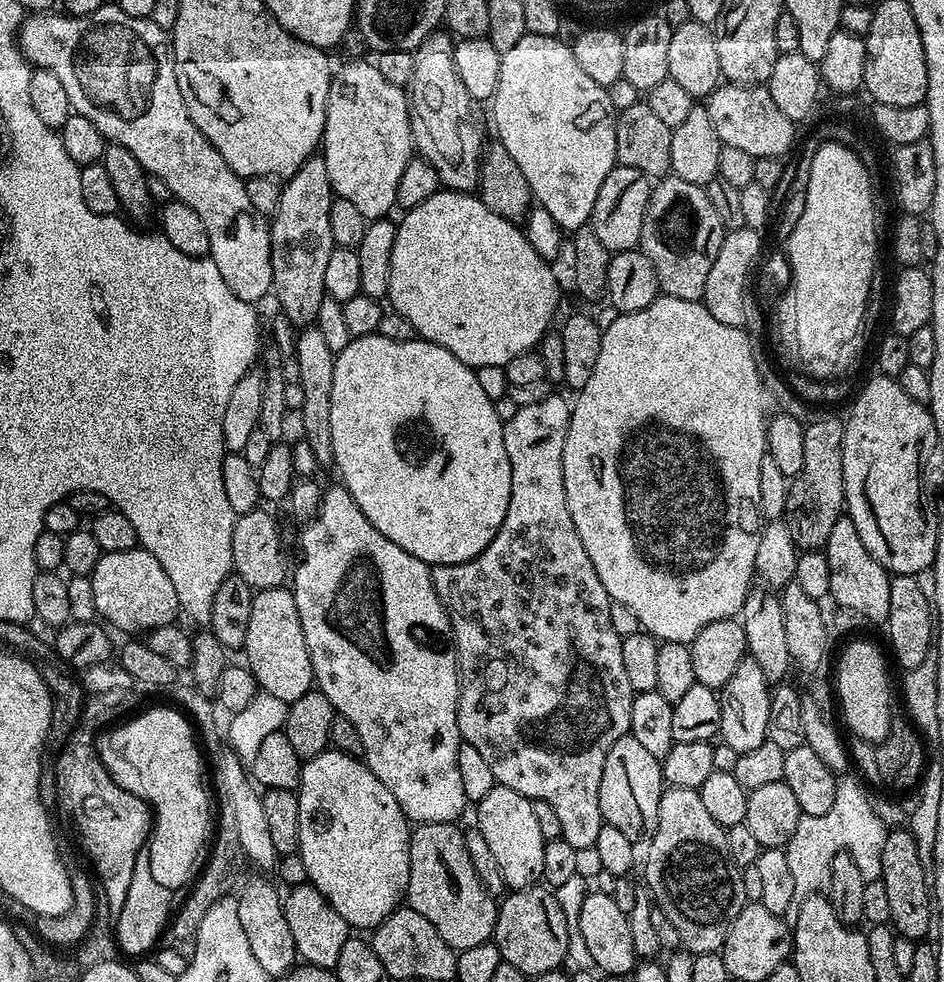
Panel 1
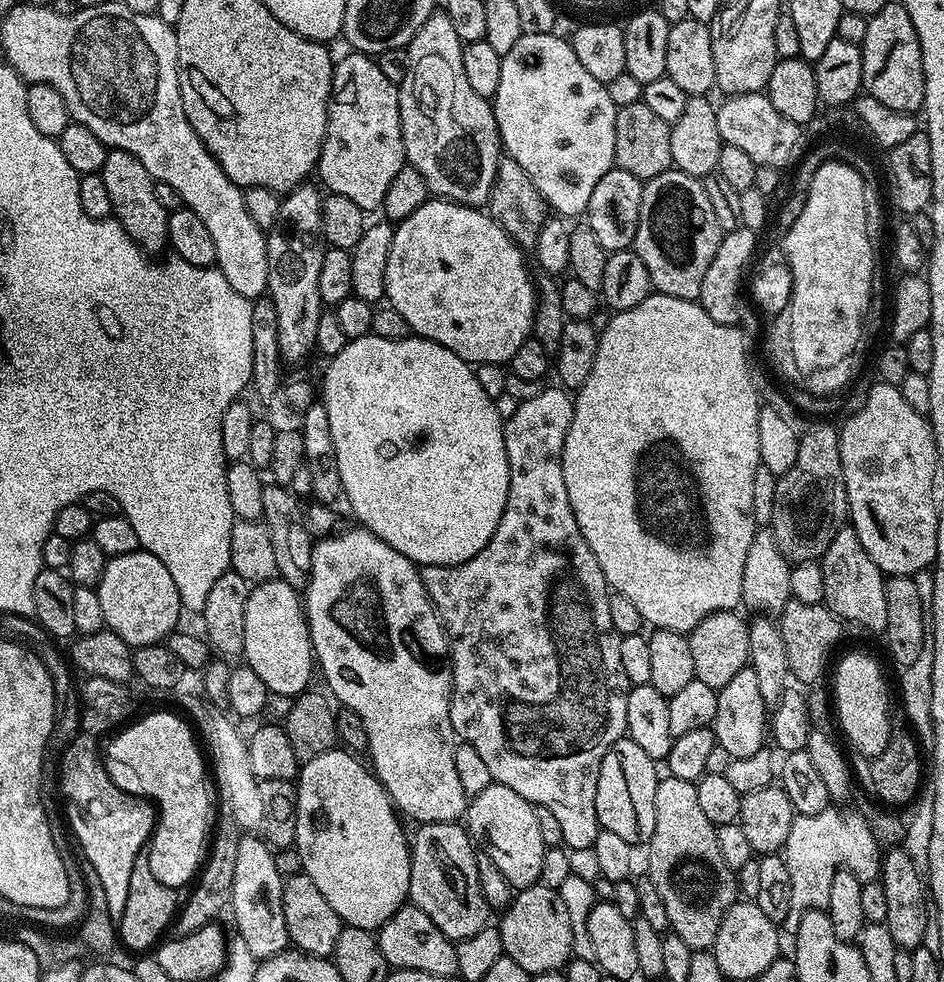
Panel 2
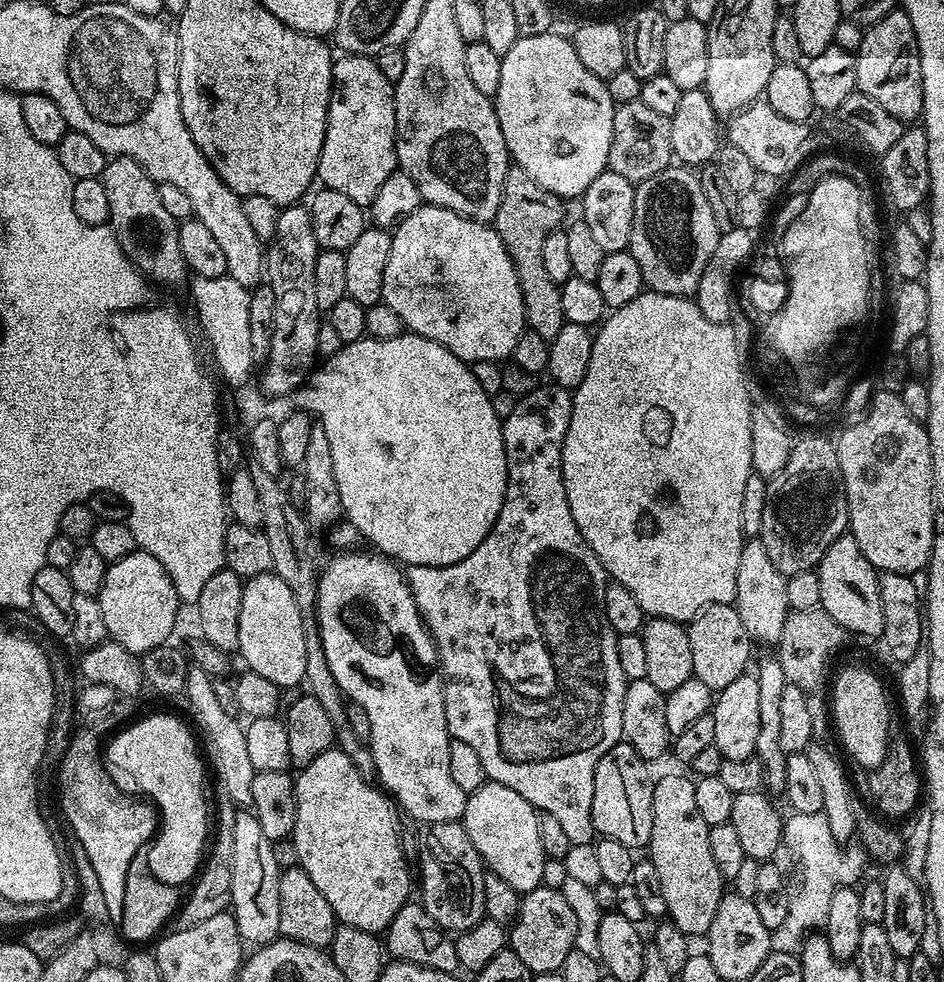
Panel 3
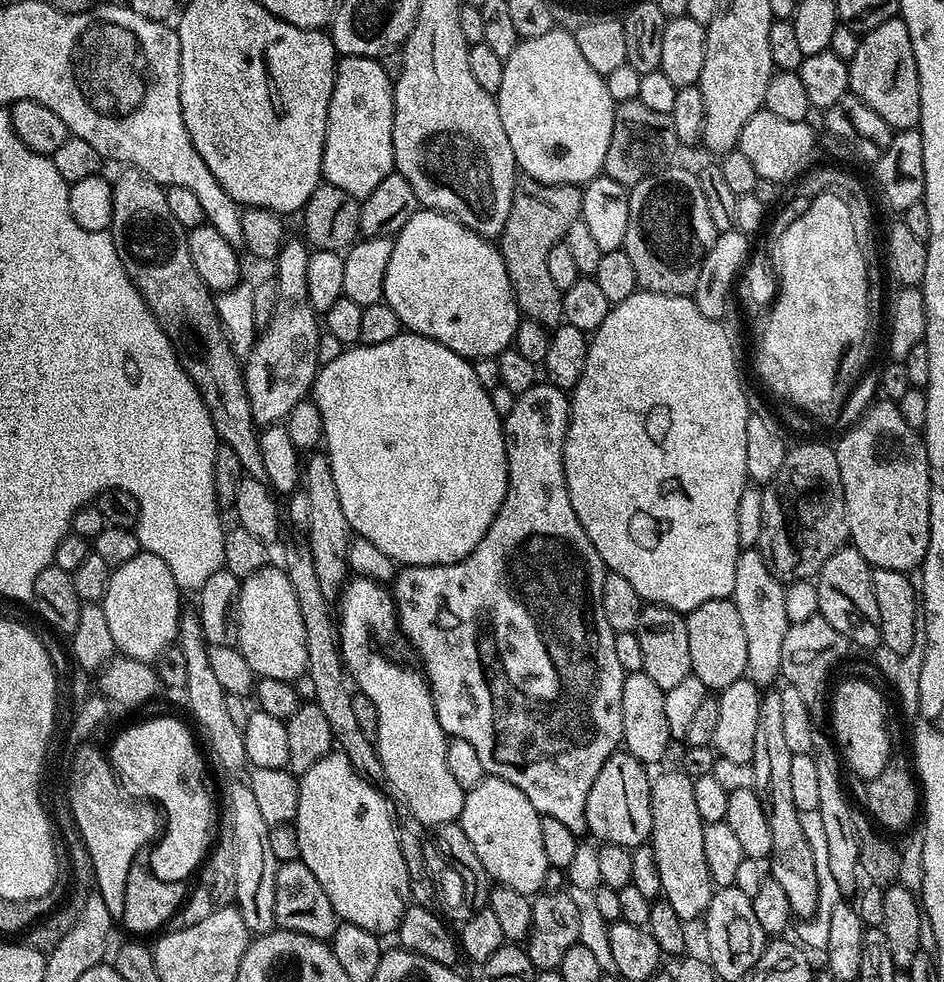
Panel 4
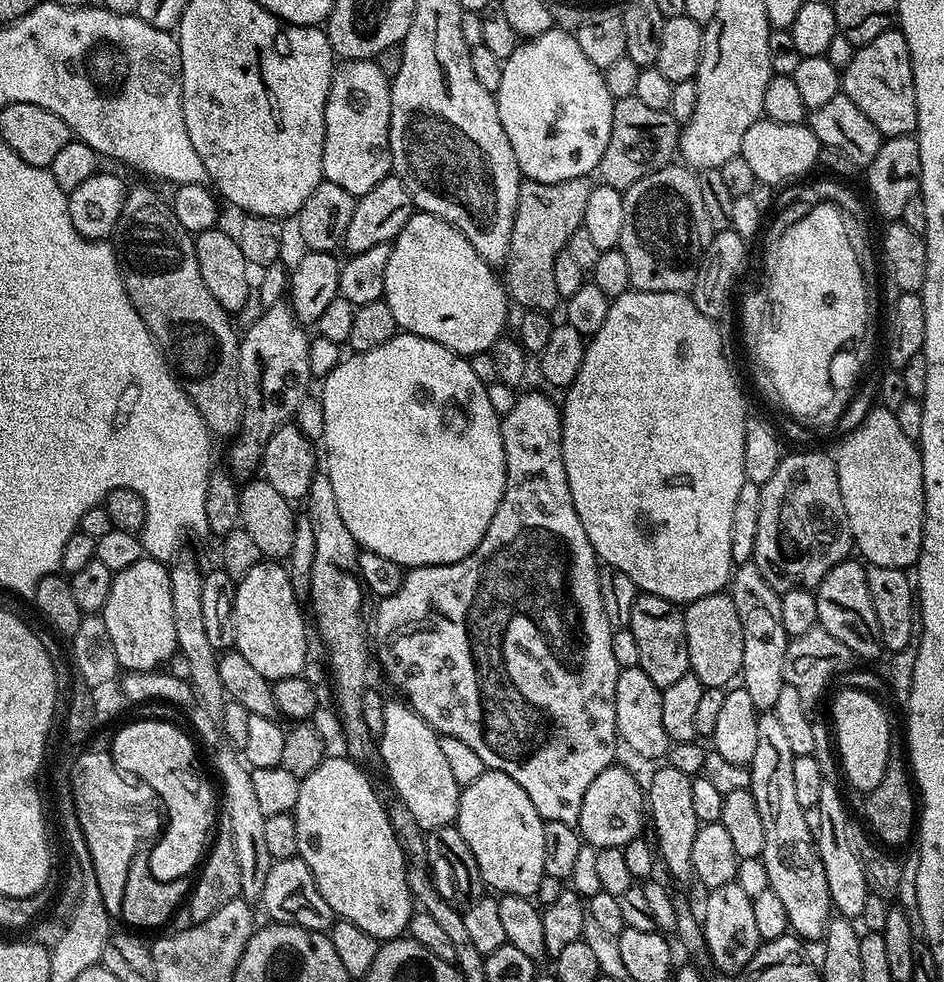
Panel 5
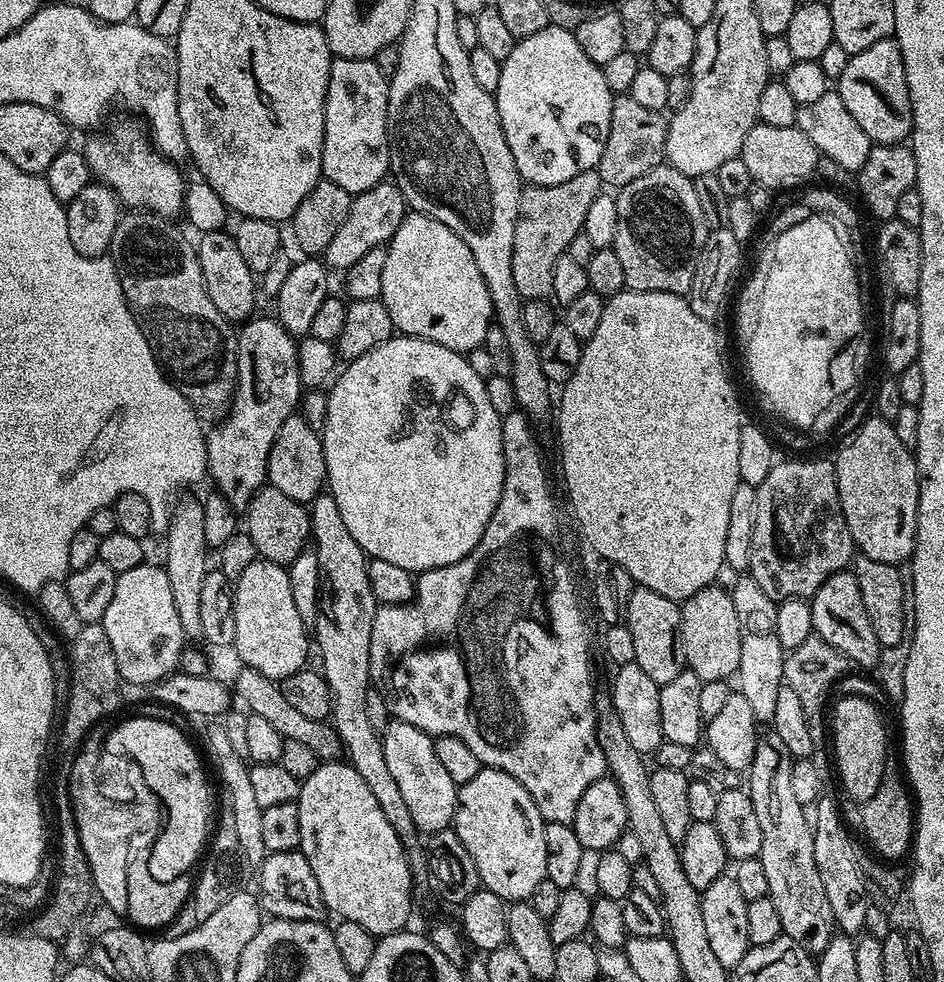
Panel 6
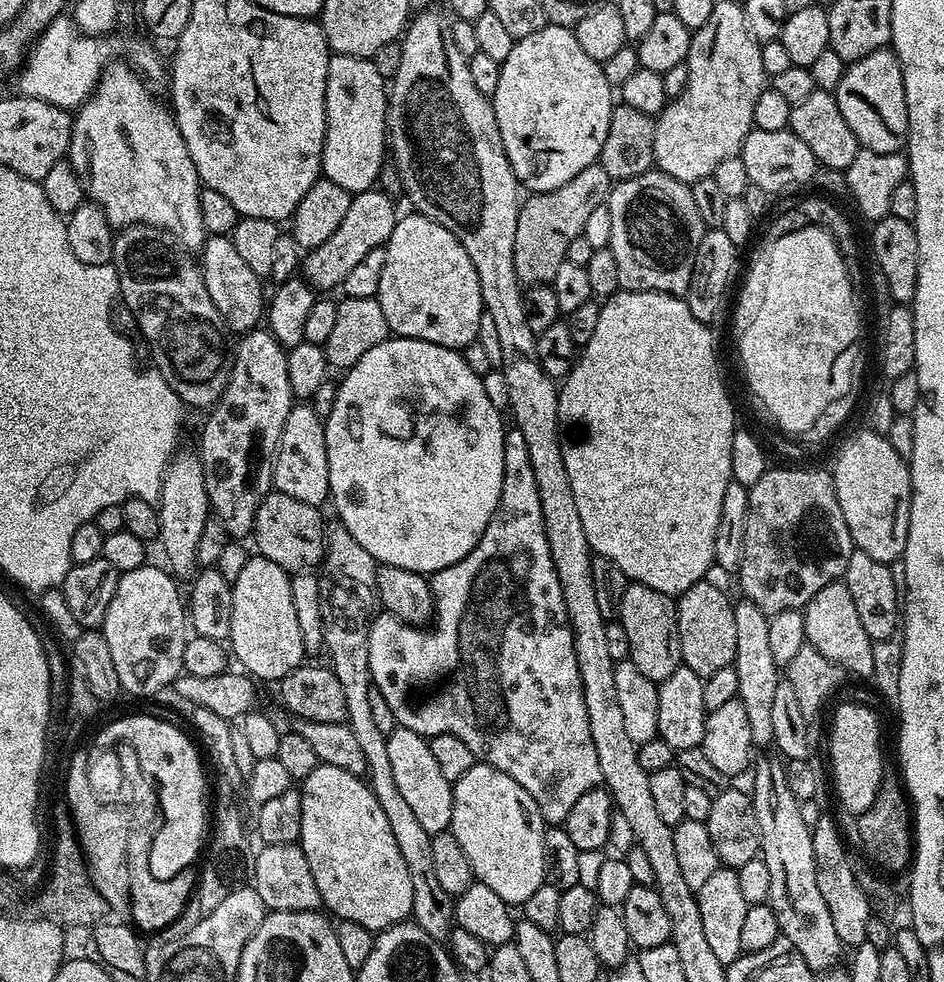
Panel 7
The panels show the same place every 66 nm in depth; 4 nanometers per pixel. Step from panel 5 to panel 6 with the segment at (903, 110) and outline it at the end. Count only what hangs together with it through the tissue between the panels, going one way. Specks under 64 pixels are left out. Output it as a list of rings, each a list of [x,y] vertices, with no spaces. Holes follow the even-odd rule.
[[[889,38],[882,42],[874,42],[867,50],[862,50],[848,58],[846,70],[842,70],[838,81],[838,91],[846,110],[850,110],[858,126],[866,130],[873,145],[902,144],[912,135],[912,103],[910,90],[906,86],[906,66],[902,62],[902,50],[897,46],[895,39]]]

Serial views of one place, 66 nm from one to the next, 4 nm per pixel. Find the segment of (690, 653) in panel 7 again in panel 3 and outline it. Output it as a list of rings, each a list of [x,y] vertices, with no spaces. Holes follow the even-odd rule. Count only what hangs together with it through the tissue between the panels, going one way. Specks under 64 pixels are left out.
[[[735,603],[706,606],[692,619],[686,629],[693,658],[692,675],[698,682],[710,686],[713,694],[730,686],[734,678],[749,671],[748,663],[752,664],[754,660],[754,657],[752,658],[754,641],[742,623],[742,618],[738,618]]]

